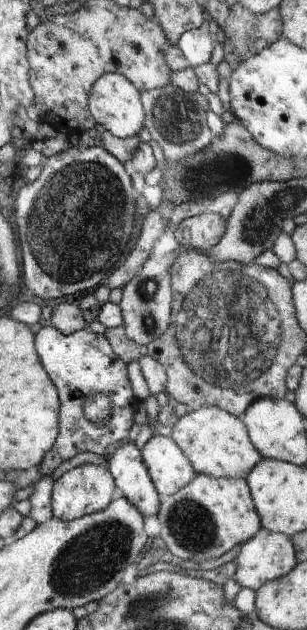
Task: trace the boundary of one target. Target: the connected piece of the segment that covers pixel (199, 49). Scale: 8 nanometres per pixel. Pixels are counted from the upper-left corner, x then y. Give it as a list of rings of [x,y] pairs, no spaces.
[[[201,28],[184,32],[176,45],[190,67],[196,68],[210,63],[213,51],[210,32]]]

